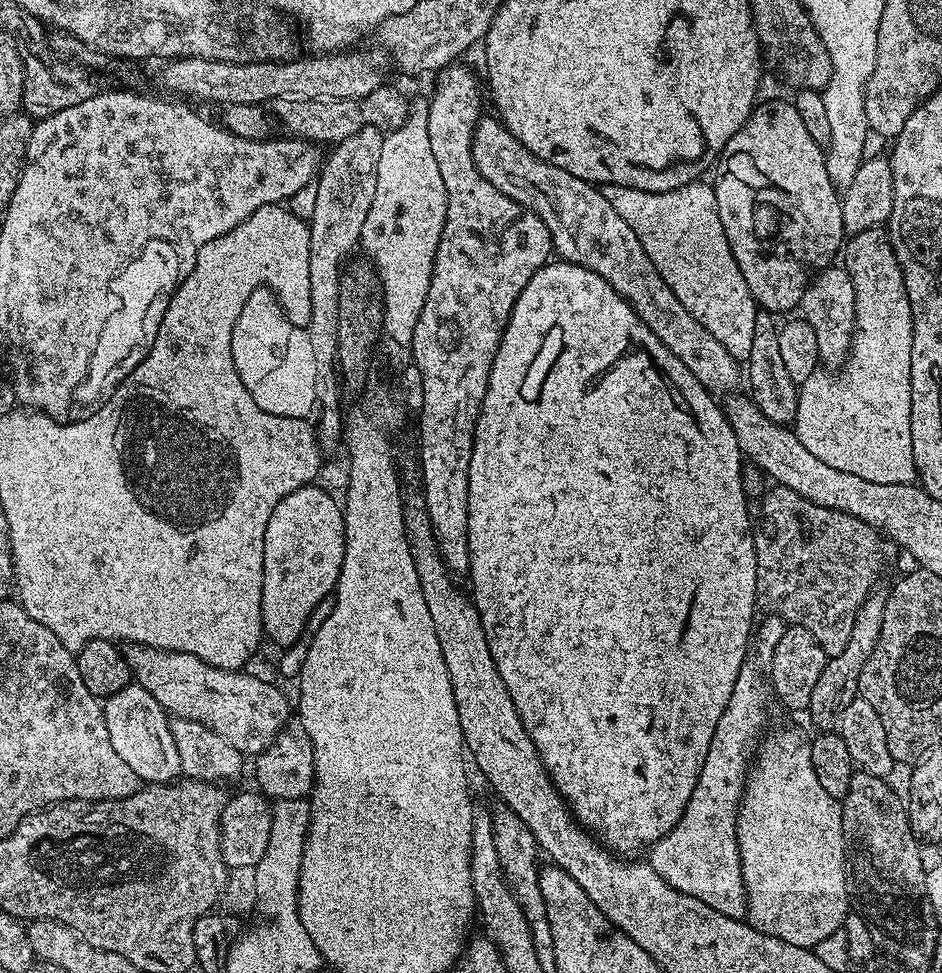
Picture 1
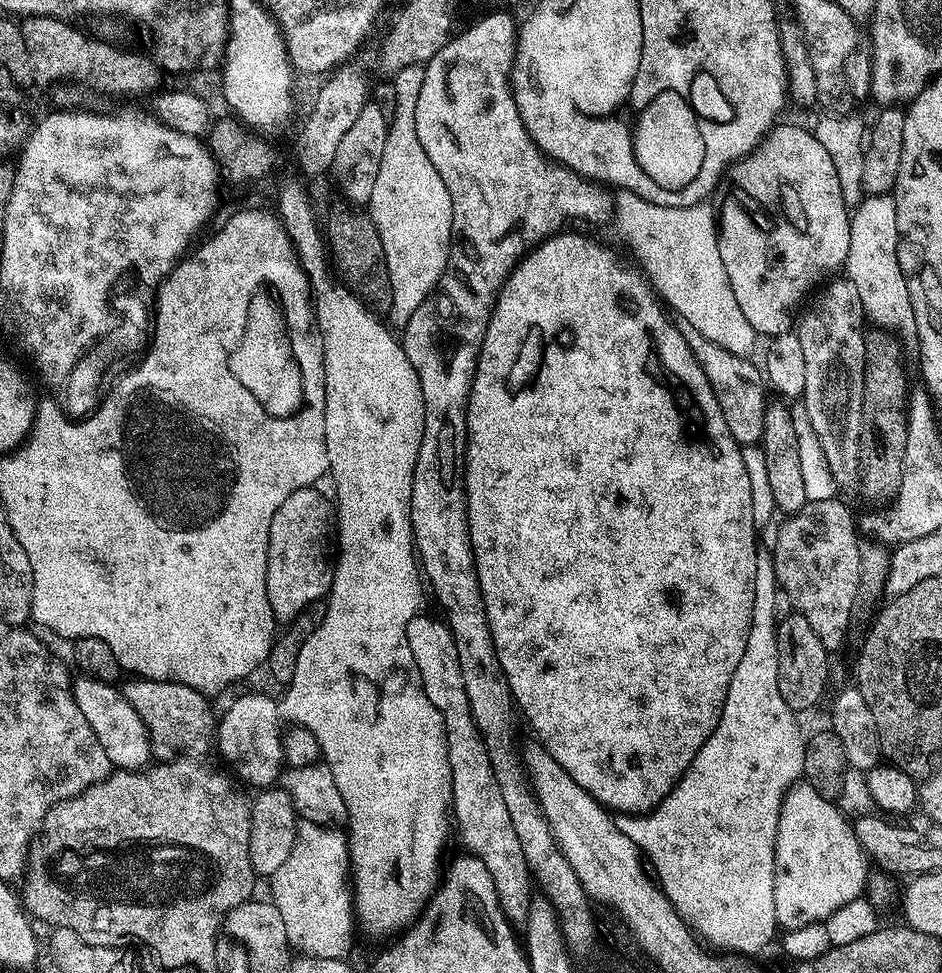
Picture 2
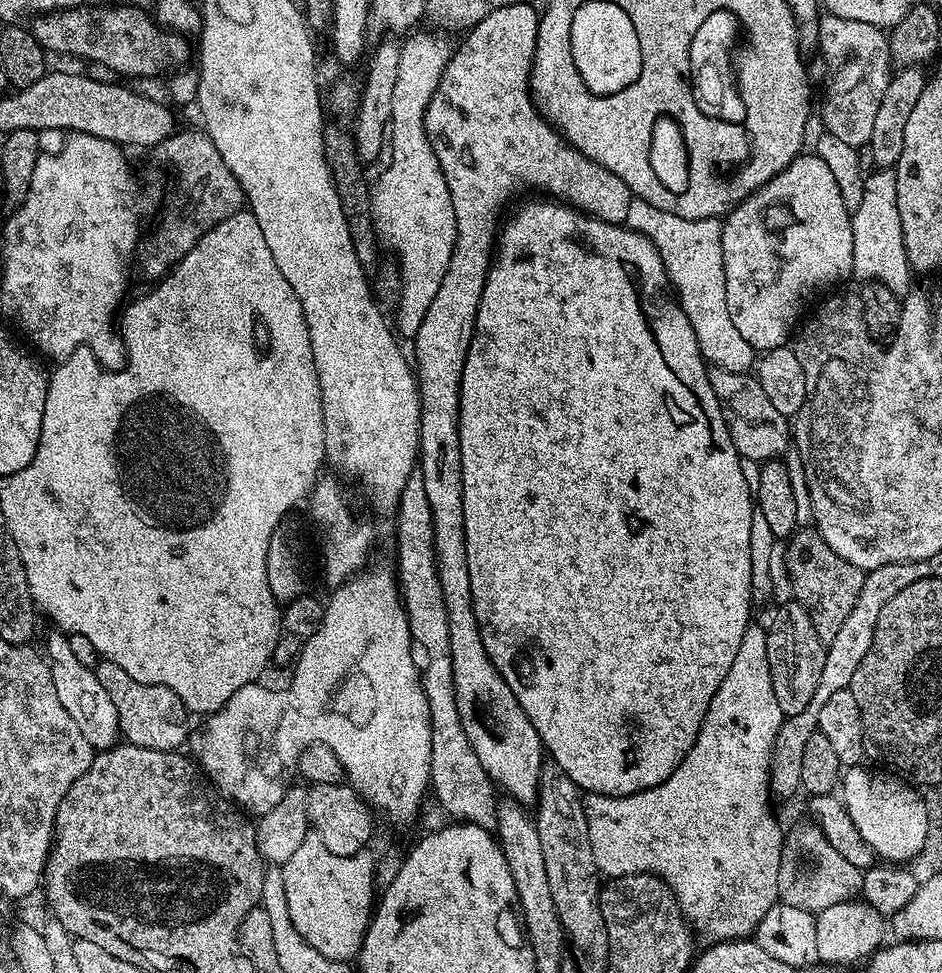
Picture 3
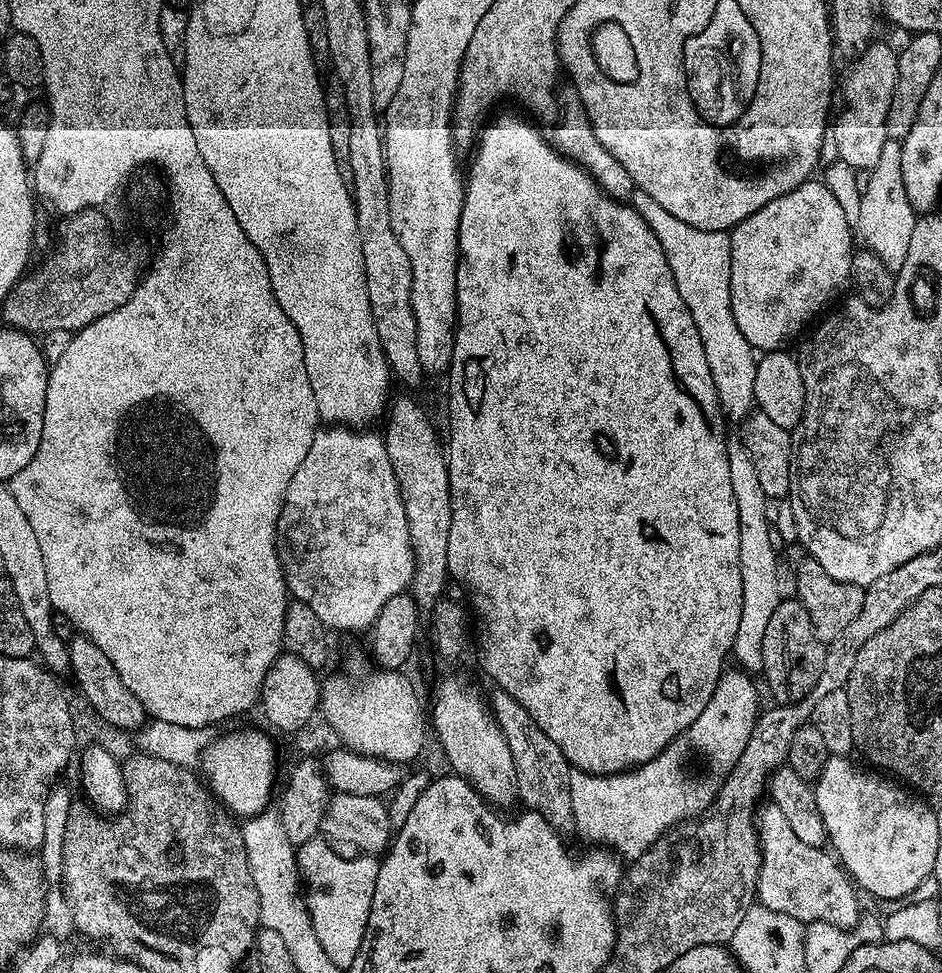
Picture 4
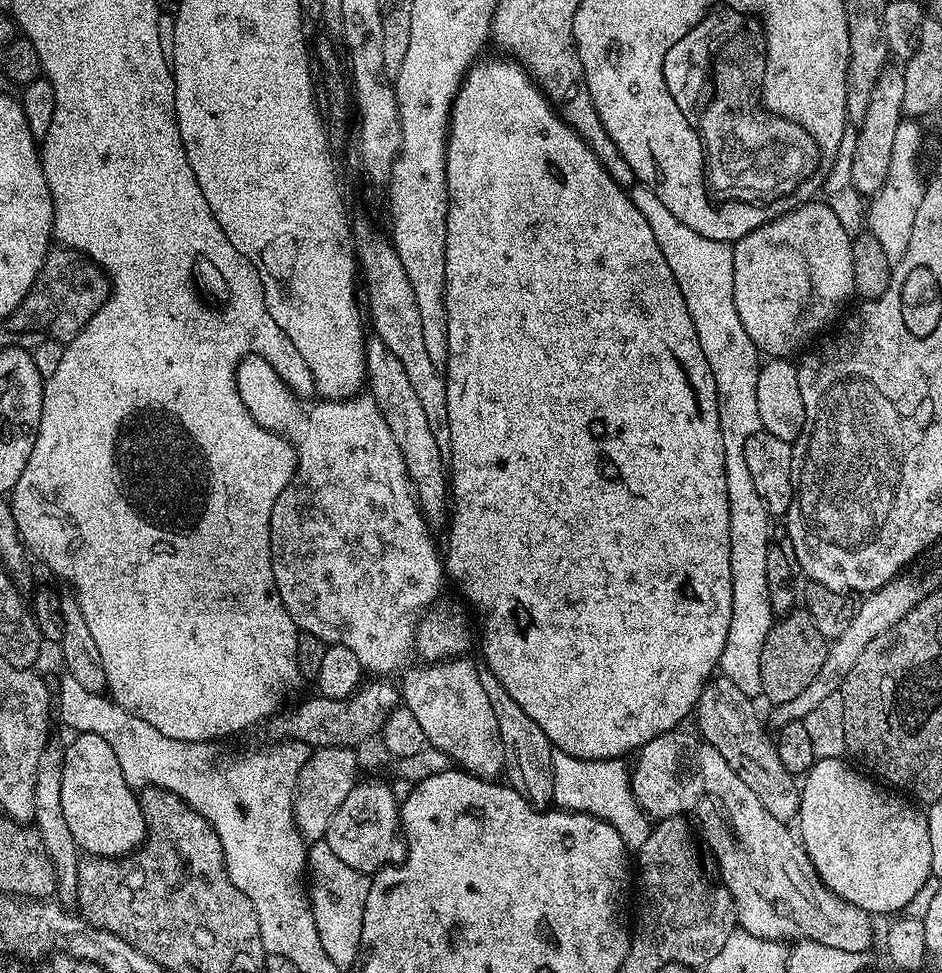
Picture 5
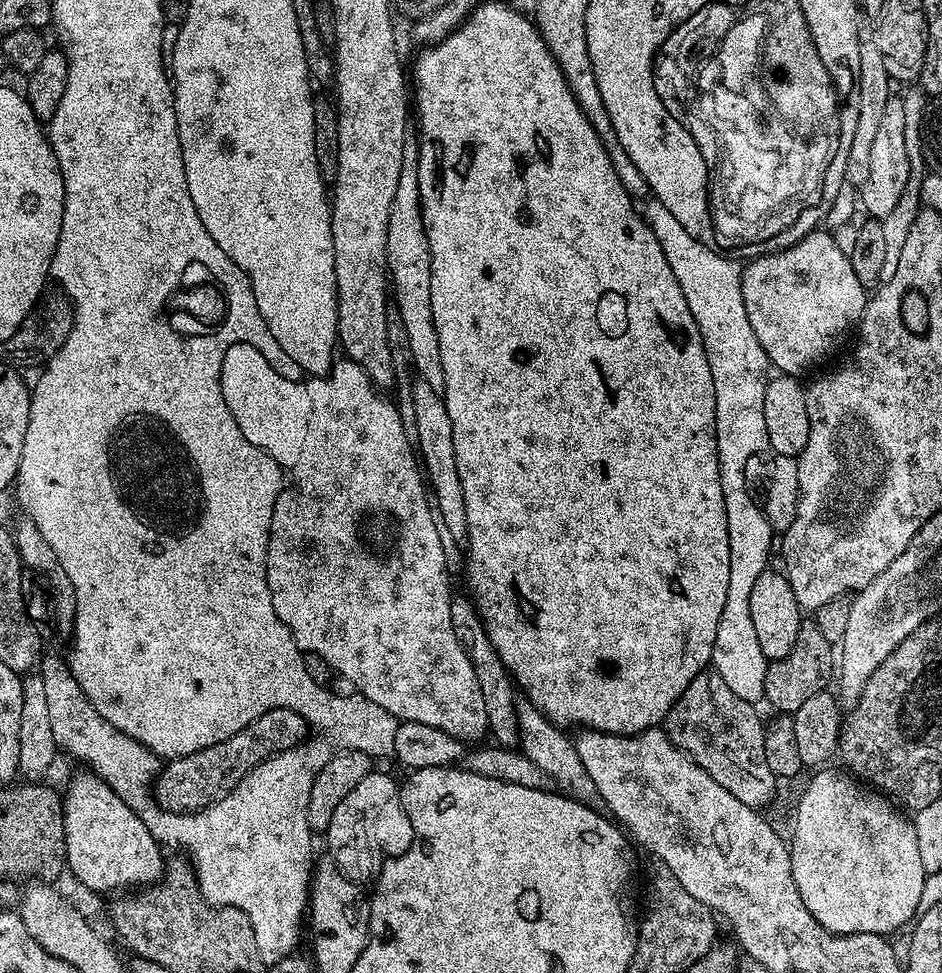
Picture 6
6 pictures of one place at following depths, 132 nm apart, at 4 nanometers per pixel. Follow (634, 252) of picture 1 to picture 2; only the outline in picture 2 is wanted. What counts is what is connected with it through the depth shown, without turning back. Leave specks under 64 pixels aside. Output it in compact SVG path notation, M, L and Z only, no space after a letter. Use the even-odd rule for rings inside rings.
M681 323L681 334L686 338L698 366L702 366L702 374L706 374L706 382L710 382L714 398L718 398L718 406L722 406L722 418L726 418L726 426L730 426L730 434L737 444L760 444L763 438L763 416L766 407L764 388L766 380L761 369L748 361L747 355L739 356L730 350L722 350L722 346L702 338L694 326Z

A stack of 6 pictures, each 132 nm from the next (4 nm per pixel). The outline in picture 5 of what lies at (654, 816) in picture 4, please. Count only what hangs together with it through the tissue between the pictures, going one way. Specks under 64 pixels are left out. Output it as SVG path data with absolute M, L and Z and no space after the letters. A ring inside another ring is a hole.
M553 751L552 799L561 809L569 812L585 812L618 830L622 842L630 850L639 850L644 845L650 831L650 820L640 809L640 804L632 793L629 765L623 759L583 760L565 752Z

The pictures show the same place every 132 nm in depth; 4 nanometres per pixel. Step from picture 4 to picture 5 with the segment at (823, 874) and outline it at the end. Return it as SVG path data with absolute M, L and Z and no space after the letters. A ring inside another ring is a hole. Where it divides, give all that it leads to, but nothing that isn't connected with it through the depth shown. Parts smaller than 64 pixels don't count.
M673 730L662 734L646 742L635 753L636 765L631 765L630 779L632 793L640 809L657 821L685 814L696 816L700 832L704 835L704 844L716 859L716 868L720 871L719 883L732 896L736 919L743 931L758 938L781 942L813 940L851 954L866 951L872 944L873 917L834 895L817 877L816 867L809 862L797 833L793 829L791 832L785 821L774 818L774 814L762 806L758 794L754 794L754 790L750 790L750 786L746 786L734 770L730 770L726 758L722 758L714 746L707 744L695 731L684 731Z

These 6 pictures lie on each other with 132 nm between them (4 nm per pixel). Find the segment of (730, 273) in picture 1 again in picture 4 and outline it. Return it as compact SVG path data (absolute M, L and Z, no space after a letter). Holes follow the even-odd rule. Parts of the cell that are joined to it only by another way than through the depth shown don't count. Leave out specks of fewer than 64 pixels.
M639 190L633 192L630 204L644 219L646 226L654 230L654 238L662 242L662 250L666 254L666 262L670 262L678 294L682 294L682 302L686 302L694 318L694 326L698 326L698 338L702 338L702 350L706 350L706 363L710 366L710 374L714 378L720 407L728 410L728 400L733 400L736 396L738 367L736 352L748 354L753 351L750 342L746 342L746 334L738 330L738 322L734 322L732 313L730 302L732 237L727 232L698 230L682 222L682 218L674 218L670 210L663 208L659 202L654 202L650 194Z

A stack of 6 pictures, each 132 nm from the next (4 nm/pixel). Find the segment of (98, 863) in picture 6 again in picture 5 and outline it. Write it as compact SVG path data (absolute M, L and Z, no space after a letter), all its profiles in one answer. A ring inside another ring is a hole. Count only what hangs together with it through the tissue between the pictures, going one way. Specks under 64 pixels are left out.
M82 732L73 735L71 738L73 740L66 744L64 748L64 761L62 762L62 815L66 818L66 826L70 829L70 834L74 834L77 849L92 858L119 858L135 852L143 844L146 835L144 831L144 815L140 809L137 793L126 782L126 778L122 778L122 766L118 766L118 758L114 758L114 750L110 750L110 744L104 738L98 738L98 734Z

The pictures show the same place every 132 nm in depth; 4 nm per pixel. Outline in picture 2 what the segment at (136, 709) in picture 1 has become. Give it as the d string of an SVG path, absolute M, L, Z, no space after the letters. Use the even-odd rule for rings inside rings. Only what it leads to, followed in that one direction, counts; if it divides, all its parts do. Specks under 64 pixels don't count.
M80 678L73 683L72 693L78 702L78 710L82 710L86 722L90 722L90 730L94 730L94 738L98 738L102 750L106 750L106 758L110 758L113 769L143 770L149 767L153 754L148 730L138 710L130 706L119 687L104 684L101 680Z

